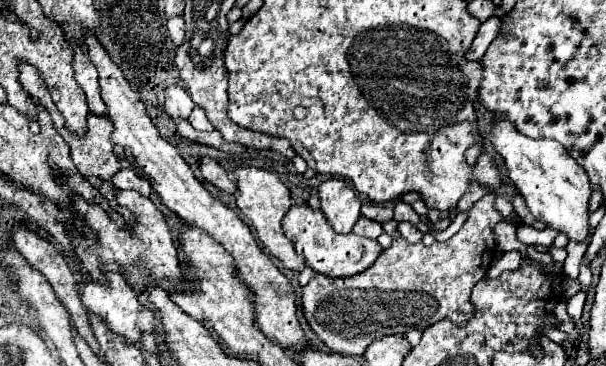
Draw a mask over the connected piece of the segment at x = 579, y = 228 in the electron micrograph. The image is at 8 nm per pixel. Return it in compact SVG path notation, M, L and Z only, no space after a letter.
M494 121L490 135L494 149L504 157L504 163L510 171L510 179L526 199L530 213L544 221L548 227L564 233L568 239L582 243L590 237L590 179L576 159L554 139L530 139L516 131L510 121Z

